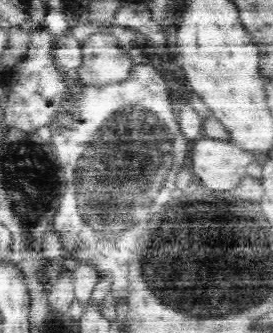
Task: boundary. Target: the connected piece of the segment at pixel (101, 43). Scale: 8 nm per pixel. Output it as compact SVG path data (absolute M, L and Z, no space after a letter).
M111 23L101 24L93 33L89 33L89 35L83 39L81 45L83 65L77 68L81 85L95 86L125 81L137 65L133 63L133 59L131 59L131 55L129 55L129 49L120 44L120 39L110 31L110 27Z

